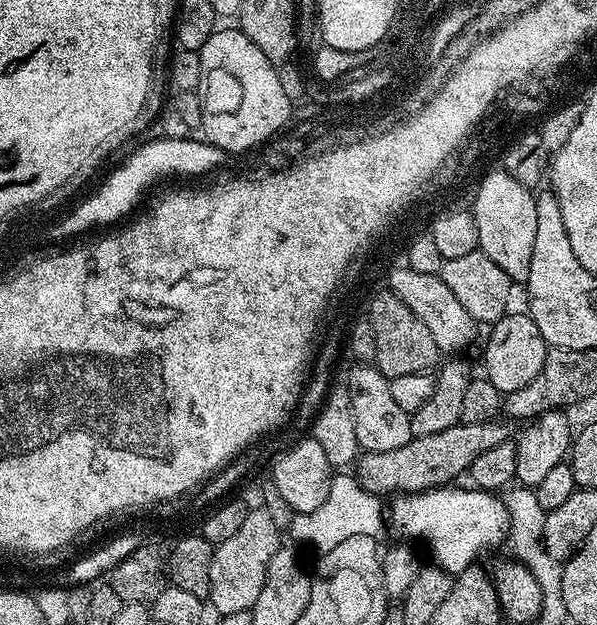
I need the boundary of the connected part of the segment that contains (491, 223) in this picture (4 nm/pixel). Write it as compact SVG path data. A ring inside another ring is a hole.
M498 168L491 174L486 174L477 183L473 191L472 211L476 220L478 233L478 249L489 256L500 269L508 272L511 283L525 284L528 272L532 272L532 244L536 244L536 197L531 187L520 184L520 180L512 180L512 176L504 168Z

